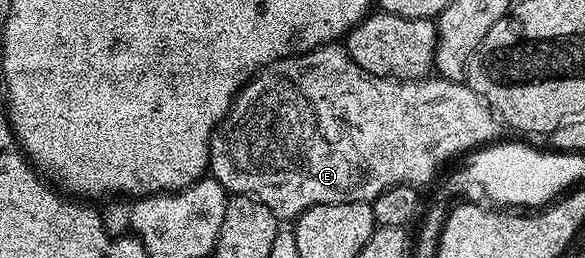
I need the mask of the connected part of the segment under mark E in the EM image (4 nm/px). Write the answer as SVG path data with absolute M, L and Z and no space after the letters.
M338 43L332 45L322 45L319 49L313 49L307 53L297 53L295 57L285 57L279 61L274 61L271 65L265 65L264 68L258 70L245 85L239 89L237 95L234 97L233 103L230 105L230 110L227 111L226 117L217 127L214 128L214 133L210 137L210 168L209 172L212 174L215 181L220 182L224 188L226 188L227 194L237 195L239 197L251 197L256 199L260 203L264 203L264 207L268 207L268 211L272 211L272 215L278 217L279 222L290 223L293 222L299 215L304 211L308 211L312 207L317 205L335 205L336 203L356 203L357 201L365 201L367 203L372 203L376 198L378 198L384 191L388 191L392 187L397 185L413 185L415 187L423 187L434 176L438 173L438 168L441 167L445 161L450 161L453 157L458 157L461 155L469 154L471 151L478 149L481 146L487 146L491 144L499 135L498 125L500 126L499 118L496 116L493 109L486 104L485 101L480 99L480 95L476 95L476 91L472 91L470 86L465 83L459 83L456 81L447 81L444 77L439 77L437 75L431 75L420 81L397 81L395 77L373 77L370 73L365 73L363 69L357 65L352 58L348 55L348 51Z

